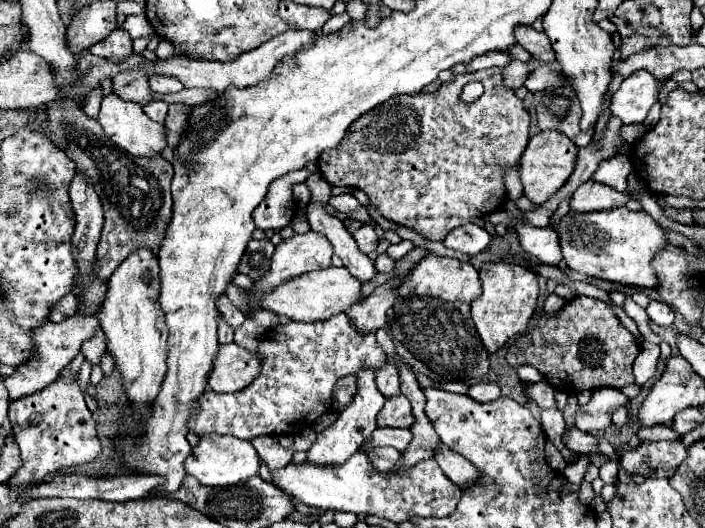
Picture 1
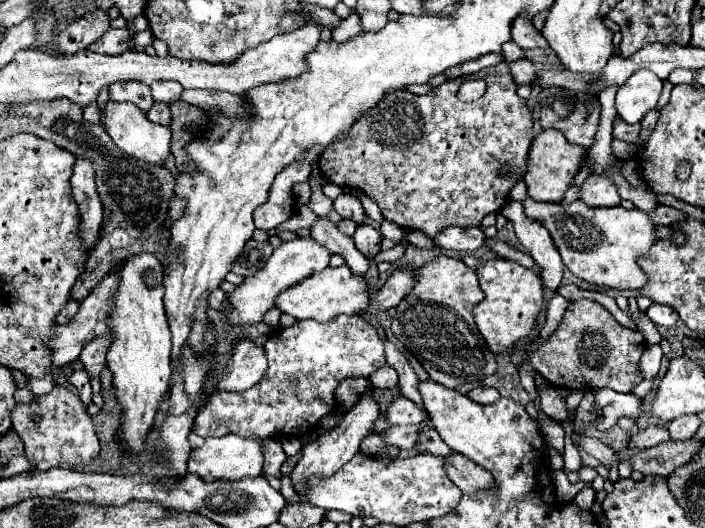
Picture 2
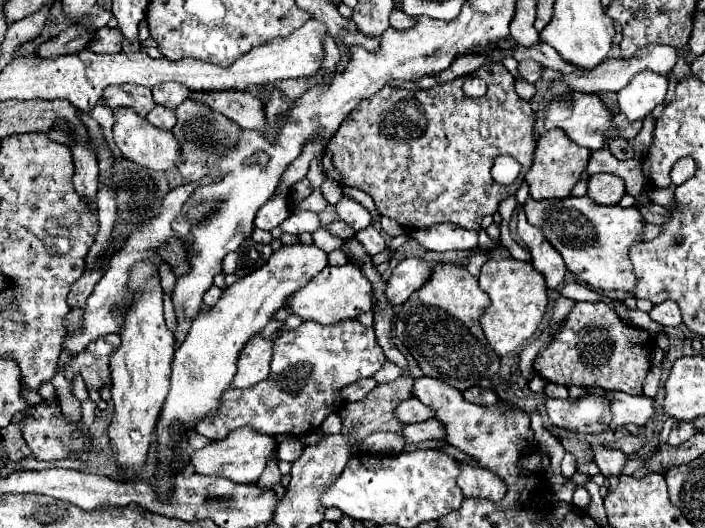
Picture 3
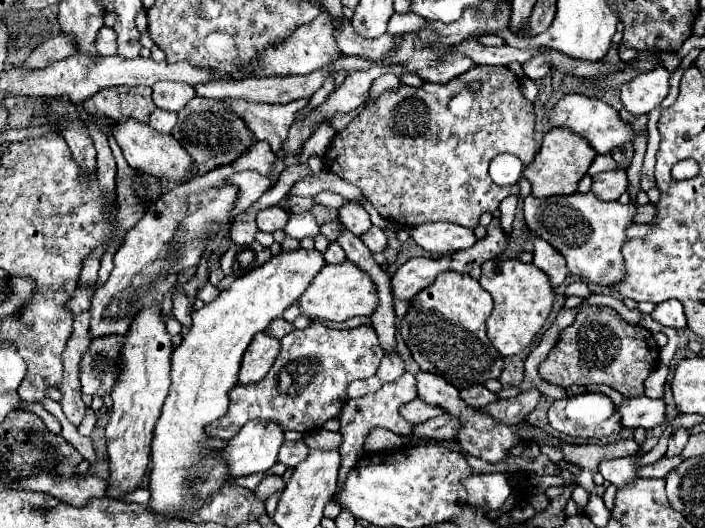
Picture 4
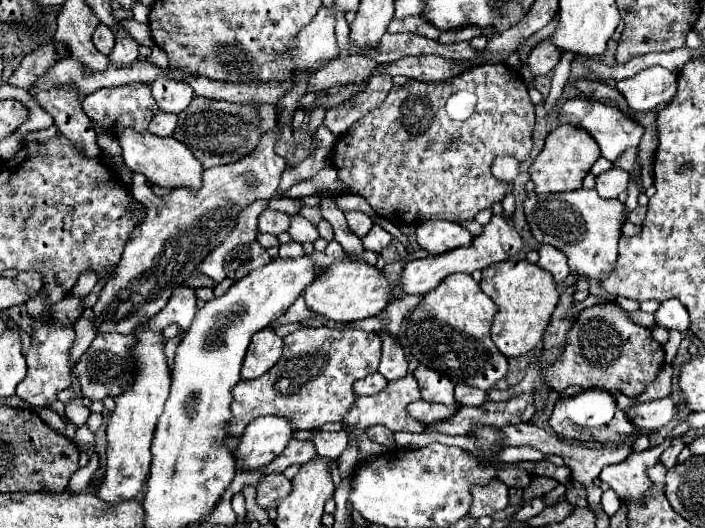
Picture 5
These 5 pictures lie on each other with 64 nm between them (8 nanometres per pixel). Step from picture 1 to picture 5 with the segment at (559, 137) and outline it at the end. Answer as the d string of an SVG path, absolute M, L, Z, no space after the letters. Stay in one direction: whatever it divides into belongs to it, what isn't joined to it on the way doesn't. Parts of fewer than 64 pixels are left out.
M562 124L554 128L546 136L544 150L534 158L530 166L530 180L534 182L536 194L550 194L550 192L570 192L582 188L584 176L590 172L592 164L598 160L600 150L592 138L588 138L586 130L574 128L570 124Z

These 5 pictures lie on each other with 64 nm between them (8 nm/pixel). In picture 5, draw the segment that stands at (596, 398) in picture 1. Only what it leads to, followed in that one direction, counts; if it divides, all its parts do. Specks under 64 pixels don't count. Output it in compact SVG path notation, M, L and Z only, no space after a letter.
M660 398L660 400L650 400L642 404L634 404L626 410L628 420L638 428L638 430L658 430L664 424L668 424L676 414L676 406L672 398Z

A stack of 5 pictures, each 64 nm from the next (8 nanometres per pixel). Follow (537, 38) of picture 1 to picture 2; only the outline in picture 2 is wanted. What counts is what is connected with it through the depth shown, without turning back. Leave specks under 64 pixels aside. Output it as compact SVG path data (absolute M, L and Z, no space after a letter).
M520 14L520 16L516 18L516 22L512 24L512 40L514 40L520 48L524 48L524 50L528 50L528 48L548 50L548 48L550 48L548 42L546 42L546 38L544 38L540 32L534 30L532 18L528 18L528 14Z

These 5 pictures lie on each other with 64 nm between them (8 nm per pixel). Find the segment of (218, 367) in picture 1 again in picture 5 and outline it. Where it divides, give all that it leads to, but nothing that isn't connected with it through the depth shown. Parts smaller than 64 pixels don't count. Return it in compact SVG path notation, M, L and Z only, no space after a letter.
M272 328L260 330L252 336L242 364L242 380L254 380L266 374L282 356L282 338Z

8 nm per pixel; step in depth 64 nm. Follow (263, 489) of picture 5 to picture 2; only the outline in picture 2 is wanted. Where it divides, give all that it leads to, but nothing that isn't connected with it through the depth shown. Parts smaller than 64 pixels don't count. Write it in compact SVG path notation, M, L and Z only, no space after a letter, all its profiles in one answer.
M264 438L264 474L266 476L280 476L282 464L288 460L282 444L272 438Z

